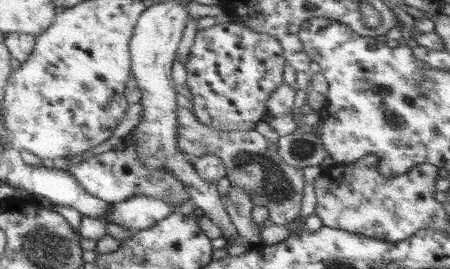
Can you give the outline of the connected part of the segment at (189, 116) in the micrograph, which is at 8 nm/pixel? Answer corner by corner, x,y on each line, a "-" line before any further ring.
179,107
179,146
191,158
199,159
207,155
215,155
224,162
226,176
231,186
240,188
249,195
252,203
269,209
269,222
287,225
301,217
303,207
303,187
305,175
303,167
288,165
279,154
279,147
271,143
259,131
220,132
215,127
201,123
192,110

